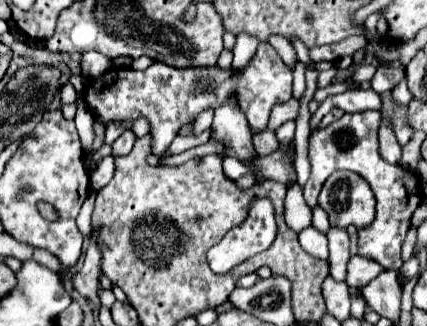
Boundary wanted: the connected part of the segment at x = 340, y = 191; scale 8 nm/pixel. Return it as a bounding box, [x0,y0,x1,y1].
[318,170,376,228]

